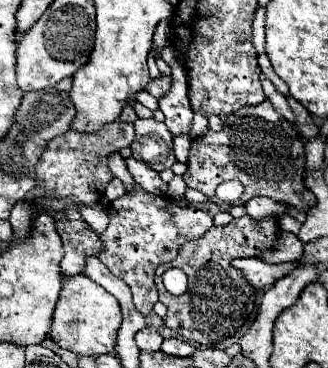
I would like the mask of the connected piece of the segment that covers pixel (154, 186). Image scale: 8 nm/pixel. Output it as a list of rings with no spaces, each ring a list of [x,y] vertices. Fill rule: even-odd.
[[[129,157],[125,163],[127,163],[127,169],[133,175],[135,183],[141,189],[147,189],[147,193],[153,193],[153,195],[167,195],[167,183],[159,177],[157,171],[149,169],[149,165],[145,165],[133,157]]]

